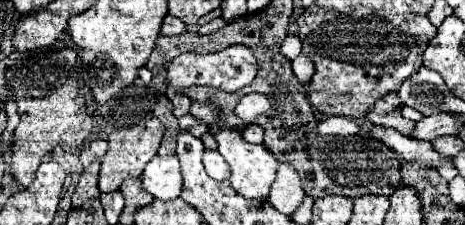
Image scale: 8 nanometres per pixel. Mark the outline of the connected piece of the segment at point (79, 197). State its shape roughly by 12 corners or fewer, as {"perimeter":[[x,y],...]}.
{"perimeter":[[99,161],[81,173],[71,197],[73,207],[97,197]]}

